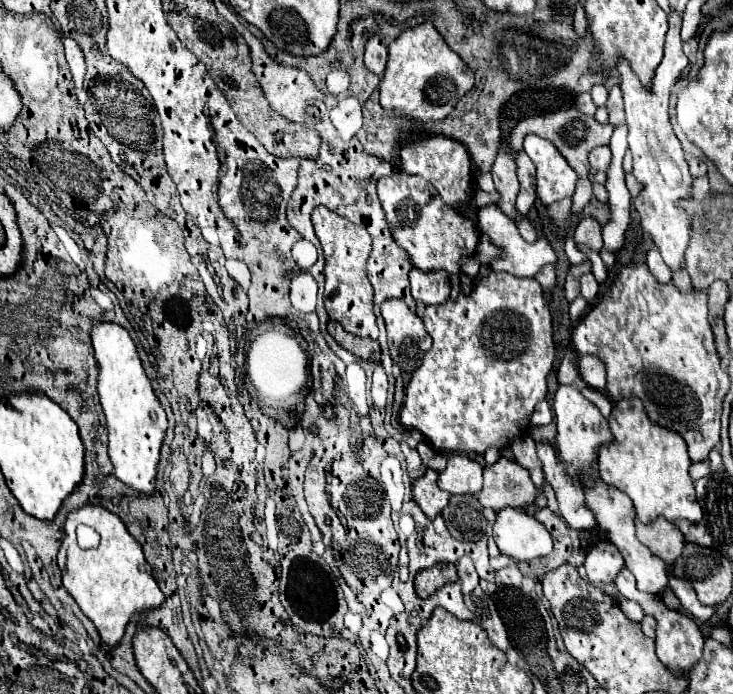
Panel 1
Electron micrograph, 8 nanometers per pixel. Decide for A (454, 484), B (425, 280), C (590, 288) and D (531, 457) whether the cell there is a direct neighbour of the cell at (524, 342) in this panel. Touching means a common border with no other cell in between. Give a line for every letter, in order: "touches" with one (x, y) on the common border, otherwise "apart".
A: touches (460, 452)
B: touches (437, 304)
C: apart
D: touches (517, 437)

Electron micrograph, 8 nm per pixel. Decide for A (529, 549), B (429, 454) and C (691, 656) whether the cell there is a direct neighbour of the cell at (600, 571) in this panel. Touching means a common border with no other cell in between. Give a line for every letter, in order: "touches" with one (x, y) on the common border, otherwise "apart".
A: apart
B: apart
C: touches (617, 575)

